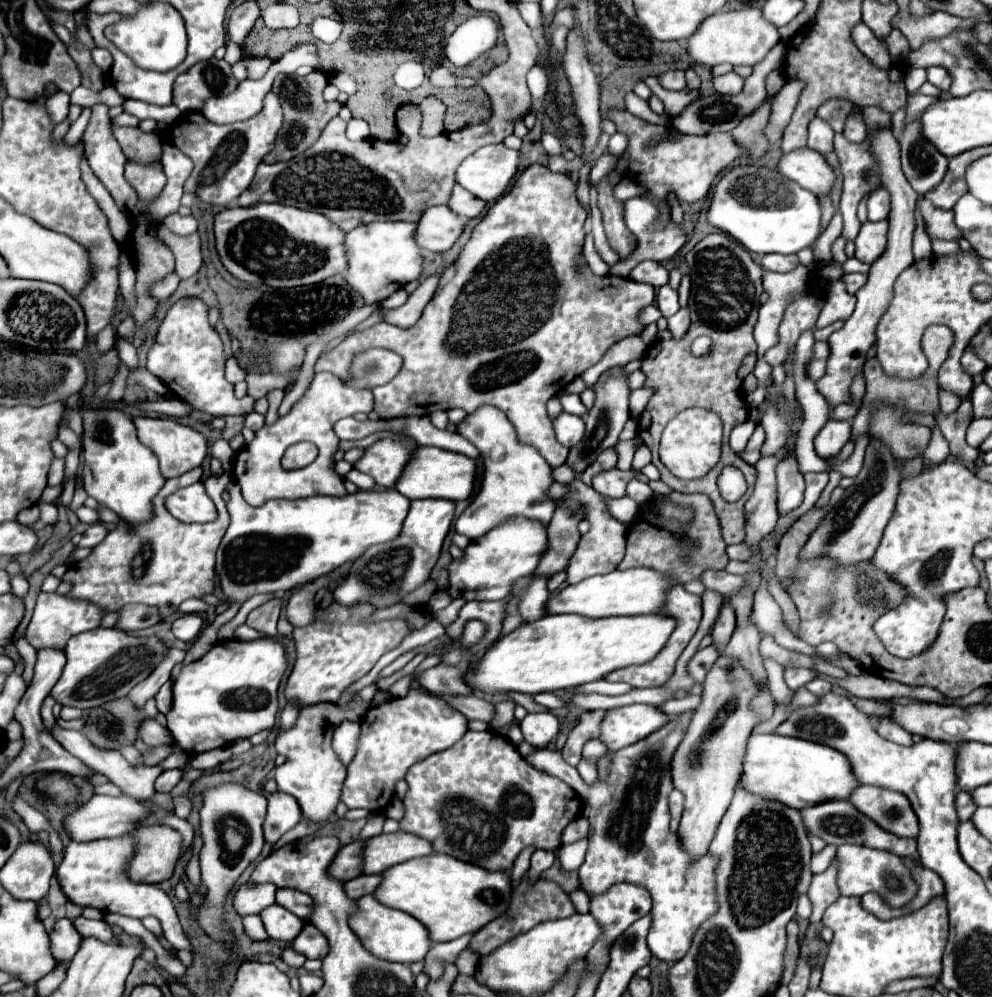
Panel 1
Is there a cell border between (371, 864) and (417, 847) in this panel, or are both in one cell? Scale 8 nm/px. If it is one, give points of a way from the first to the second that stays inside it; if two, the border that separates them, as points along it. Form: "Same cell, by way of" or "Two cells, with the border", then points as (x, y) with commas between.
Same cell, by way of (369, 857)

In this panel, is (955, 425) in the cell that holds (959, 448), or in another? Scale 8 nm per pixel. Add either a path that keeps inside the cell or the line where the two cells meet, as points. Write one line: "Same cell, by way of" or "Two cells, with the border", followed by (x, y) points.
Same cell, by way of (958, 437)

